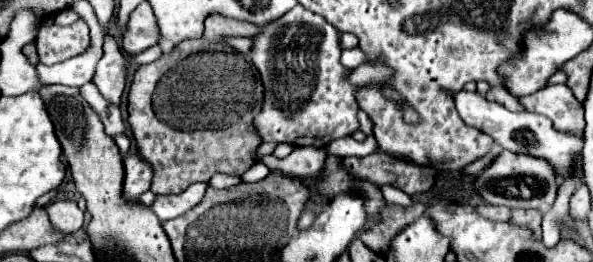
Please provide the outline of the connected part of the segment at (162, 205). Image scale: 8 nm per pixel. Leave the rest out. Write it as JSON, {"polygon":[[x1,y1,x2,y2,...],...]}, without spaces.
{"polygon":[[192,184,184,194,178,196,158,196,152,204,152,212,158,216,160,222,178,218,186,214,190,208,194,208,198,202,202,202,206,194,208,184]]}

